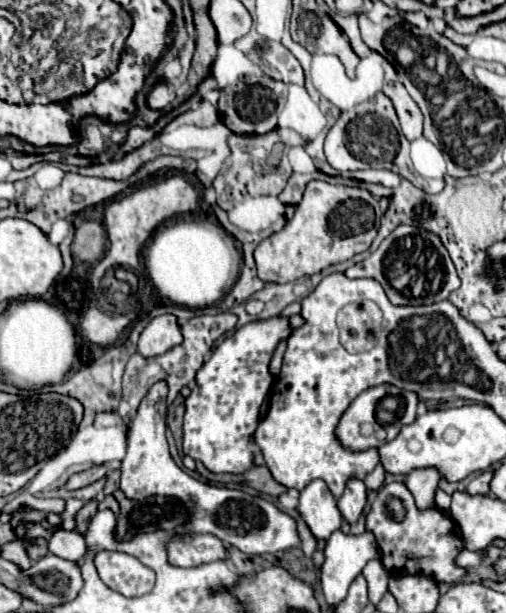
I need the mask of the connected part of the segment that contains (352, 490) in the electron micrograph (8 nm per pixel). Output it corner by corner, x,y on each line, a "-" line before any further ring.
350,479
344,495
338,499
338,509
344,517
344,521
348,521
350,525
356,523
358,517
362,515
364,507
366,507
366,487
360,479

